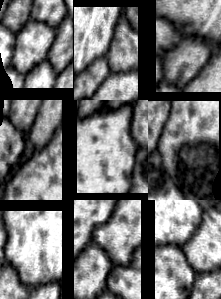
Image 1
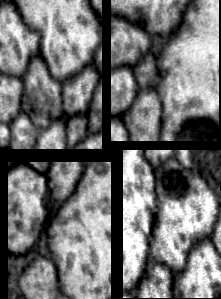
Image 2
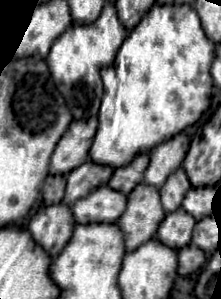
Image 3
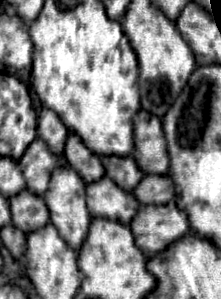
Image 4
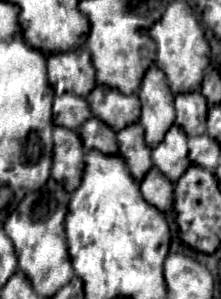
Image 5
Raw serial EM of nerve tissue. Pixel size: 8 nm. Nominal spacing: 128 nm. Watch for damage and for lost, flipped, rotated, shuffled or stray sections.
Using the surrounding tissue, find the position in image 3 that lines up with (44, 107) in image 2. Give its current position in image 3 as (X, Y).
(148, 212)

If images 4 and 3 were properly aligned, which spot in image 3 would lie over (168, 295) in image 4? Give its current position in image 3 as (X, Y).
(21, 285)

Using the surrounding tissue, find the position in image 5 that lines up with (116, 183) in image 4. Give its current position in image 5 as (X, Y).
(109, 117)

